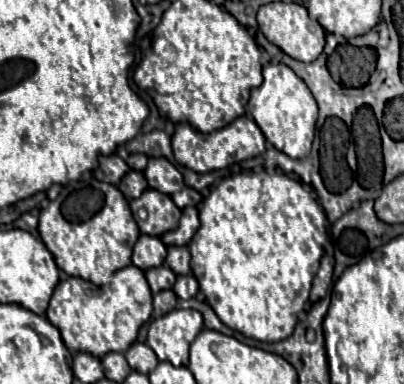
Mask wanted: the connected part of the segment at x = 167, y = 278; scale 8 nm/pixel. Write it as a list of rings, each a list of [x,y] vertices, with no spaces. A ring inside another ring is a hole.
[[[160,265],[158,269],[146,269],[144,273],[150,283],[152,293],[158,293],[162,289],[172,289],[172,285],[176,281],[176,273],[172,269],[168,269],[166,265]]]

